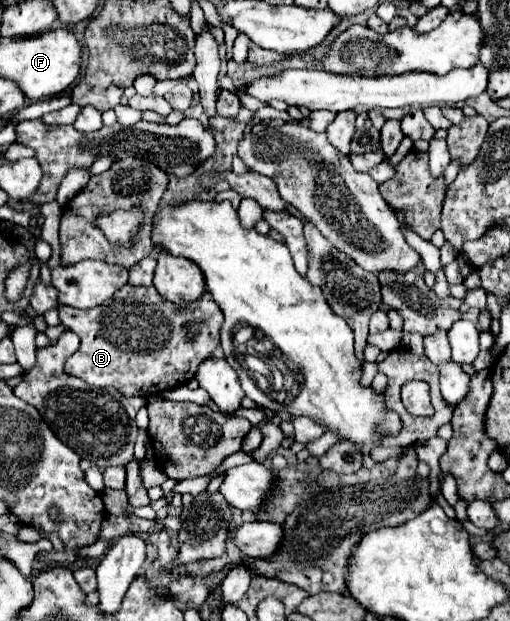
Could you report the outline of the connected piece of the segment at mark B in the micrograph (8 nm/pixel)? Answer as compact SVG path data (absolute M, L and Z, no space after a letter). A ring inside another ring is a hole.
M154 286L120 288L98 308L78 310L58 306L60 322L80 336L80 348L66 360L66 374L78 376L92 386L112 386L124 396L152 396L188 384L198 366L220 344L222 310L208 292L194 304L178 308L164 300Z

